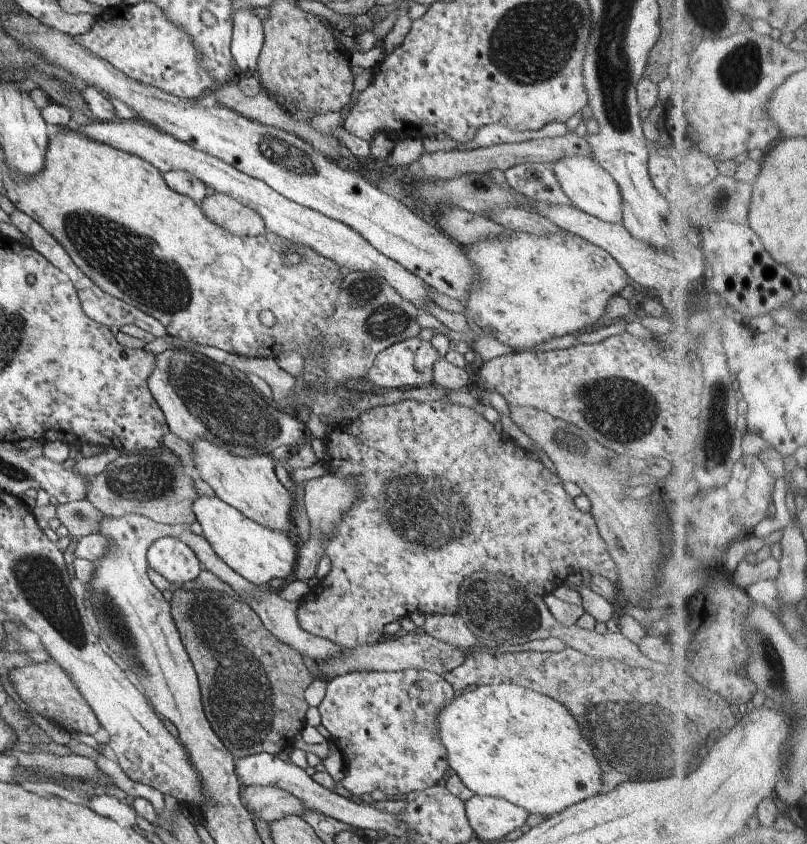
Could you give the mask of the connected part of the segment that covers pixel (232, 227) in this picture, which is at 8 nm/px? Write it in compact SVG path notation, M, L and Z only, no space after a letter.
M214 193L204 197L199 207L206 218L230 234L239 237L253 237L265 233L265 222L261 214L228 195Z

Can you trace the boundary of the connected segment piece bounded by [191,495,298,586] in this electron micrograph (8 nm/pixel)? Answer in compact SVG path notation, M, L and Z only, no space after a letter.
M200 495L192 503L191 509L212 550L234 572L257 586L269 583L272 578L284 578L286 581L292 578L298 542L290 540L290 536L263 527L216 495Z

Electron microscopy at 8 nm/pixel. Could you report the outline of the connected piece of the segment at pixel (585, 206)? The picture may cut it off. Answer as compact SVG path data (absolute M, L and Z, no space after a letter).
M566 155L555 160L549 167L574 207L611 223L623 222L623 200L620 187L612 175L594 159L584 155Z

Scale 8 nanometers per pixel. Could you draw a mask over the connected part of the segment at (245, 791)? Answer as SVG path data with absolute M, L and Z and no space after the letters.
M248 785L241 789L240 796L244 806L254 815L271 823L283 816L300 815L309 812L305 803L300 802L293 794L278 787Z

